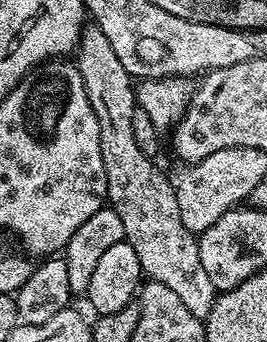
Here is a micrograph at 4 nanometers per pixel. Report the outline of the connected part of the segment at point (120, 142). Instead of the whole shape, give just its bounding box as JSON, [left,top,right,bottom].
[75,21,219,321]

